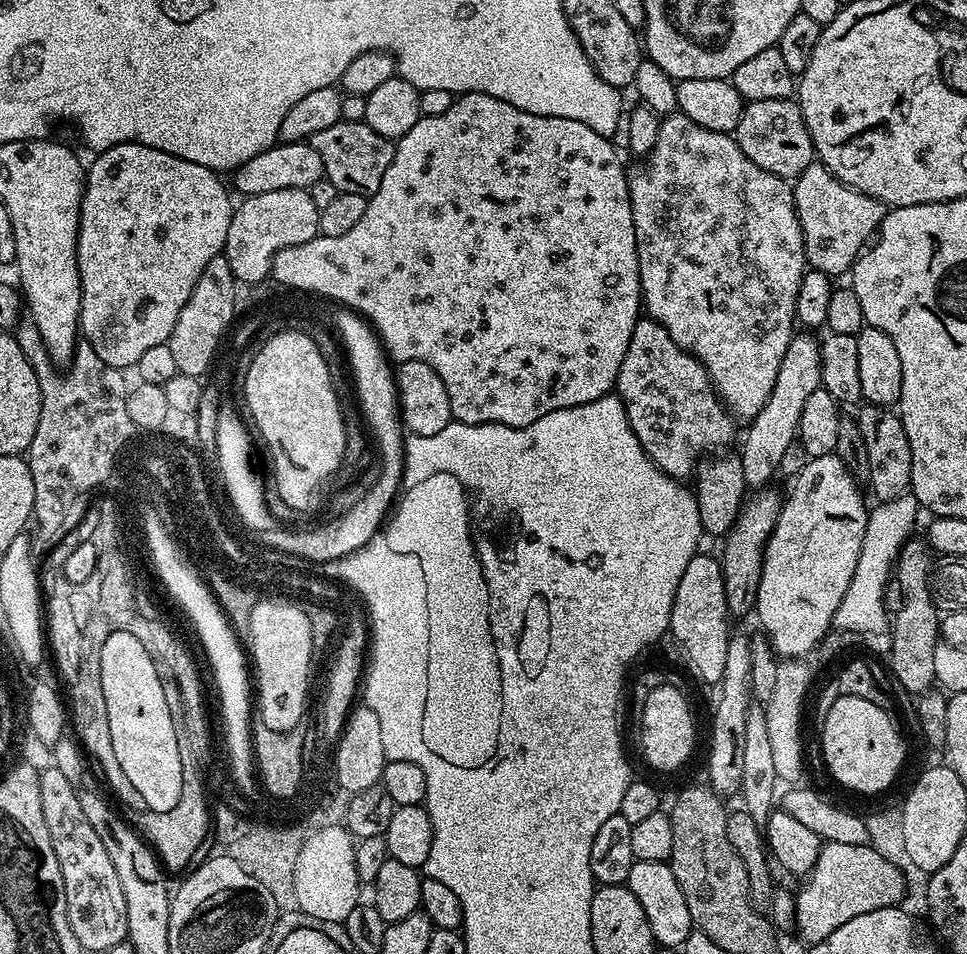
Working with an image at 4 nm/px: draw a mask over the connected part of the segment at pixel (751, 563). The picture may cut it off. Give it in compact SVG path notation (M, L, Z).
M756 490L745 499L740 507L740 513L737 514L732 529L728 531L727 536L723 537L724 556L722 555L722 567L724 570L724 600L728 605L735 605L736 592L732 587L735 584L741 584L748 588L748 592L755 594L758 590L758 582L762 574L764 565L764 545L772 536L772 531L776 525L777 518L780 517L781 497L775 496L769 490Z

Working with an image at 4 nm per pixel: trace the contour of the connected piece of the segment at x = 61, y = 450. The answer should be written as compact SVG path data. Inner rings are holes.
M31 318L16 324L14 335L22 354L40 380L40 413L38 430L30 442L26 459L30 478L34 478L34 528L32 551L47 554L70 530L78 526L90 507L88 495L97 491L97 481L108 478L114 454L134 431L130 413L126 411L128 392L120 369L102 362L94 354L94 346L77 343L65 376L59 376L38 327Z

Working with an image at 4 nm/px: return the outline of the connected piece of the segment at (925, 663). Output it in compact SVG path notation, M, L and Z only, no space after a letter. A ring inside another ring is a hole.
M913 538L904 545L903 553L894 569L895 583L900 583L900 609L890 620L892 653L887 667L906 691L911 694L927 692L936 684L934 650L941 639L941 617L928 586L928 577L934 567L934 556L923 539ZM937 615L937 616L936 616ZM892 667L892 672L891 668Z

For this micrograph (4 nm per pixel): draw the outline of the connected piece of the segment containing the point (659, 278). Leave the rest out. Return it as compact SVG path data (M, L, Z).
M669 114L661 119L658 142L654 142L652 151L646 157L646 163L648 165L645 166L644 172L634 172L634 170L628 172L643 311L647 319L662 325L666 334L670 334L670 338L681 350L689 352L704 366L708 377L712 380L716 395L720 397L721 404L737 421L753 420L758 410L766 406L766 398L770 398L770 390L774 390L774 378L778 378L778 366L782 366L782 354L786 354L786 346L790 346L794 329L798 324L796 319L798 286L802 286L806 261L802 226L798 222L796 203L792 193L793 185L787 180L754 166L754 162L750 162L750 158L742 154L742 150L729 133L706 130L698 126L698 122L690 122L690 118L679 114Z

